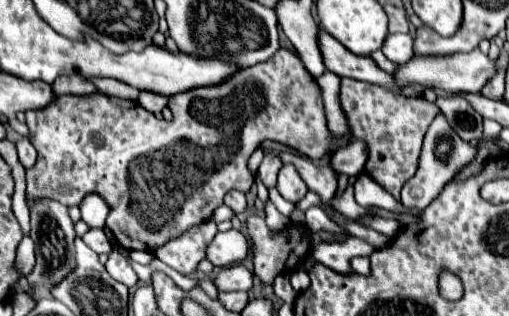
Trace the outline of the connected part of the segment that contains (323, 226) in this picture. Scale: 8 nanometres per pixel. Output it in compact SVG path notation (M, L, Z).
M311 207L305 213L306 224L309 230L311 231L327 231L329 233L337 233L343 235L346 233L345 229L341 229L339 225L337 225L332 220L329 220L328 216L325 212L317 207Z

